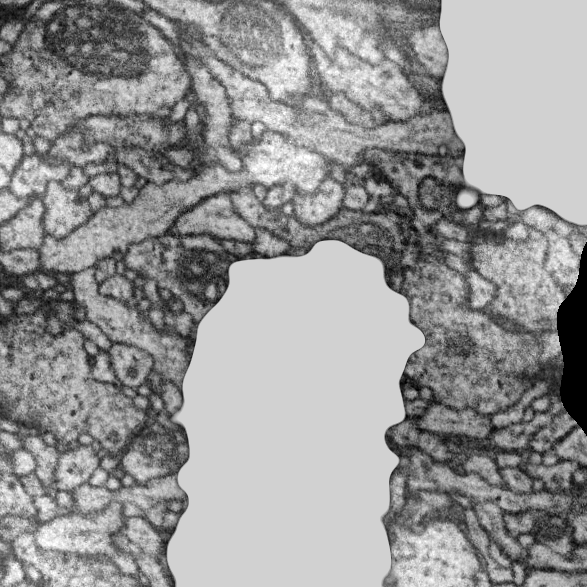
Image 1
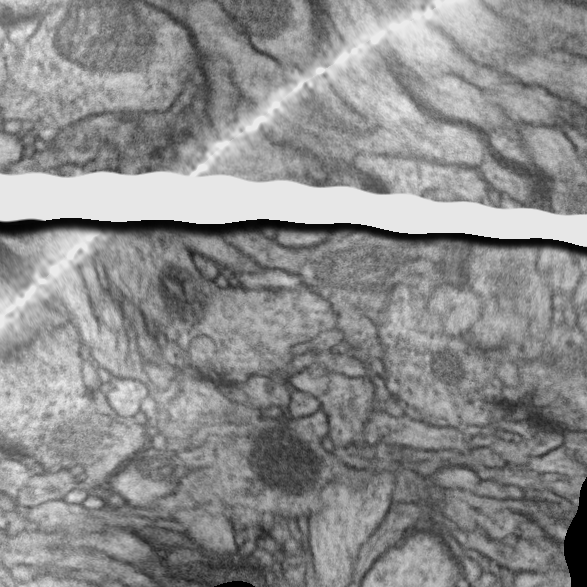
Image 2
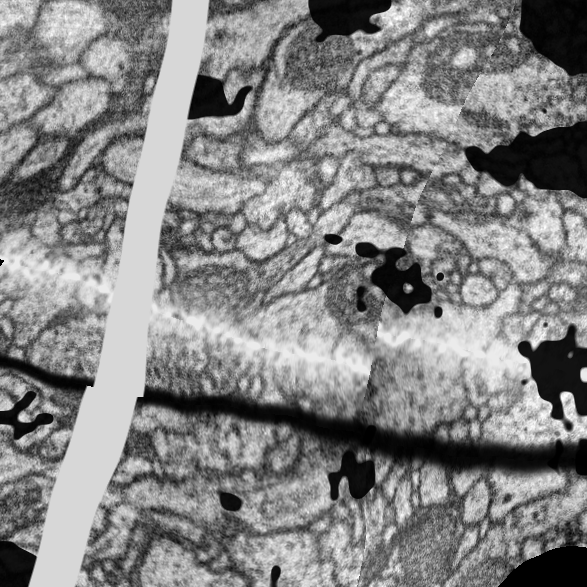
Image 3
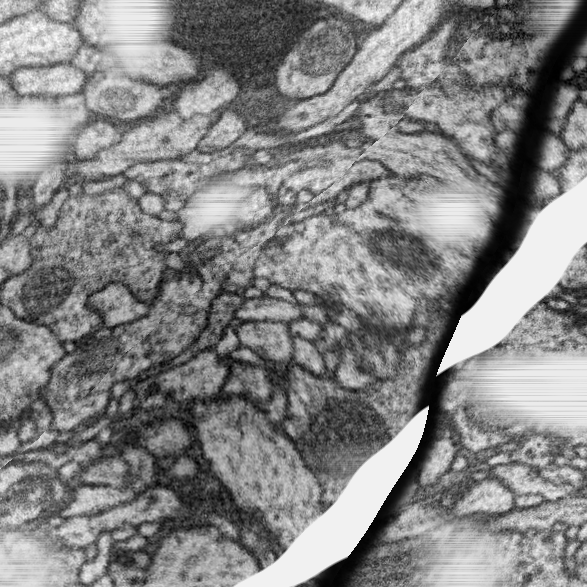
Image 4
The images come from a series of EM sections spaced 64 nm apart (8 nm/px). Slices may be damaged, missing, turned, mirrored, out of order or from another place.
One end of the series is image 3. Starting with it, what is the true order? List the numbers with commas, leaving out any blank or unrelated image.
3, 1, 2, 4

